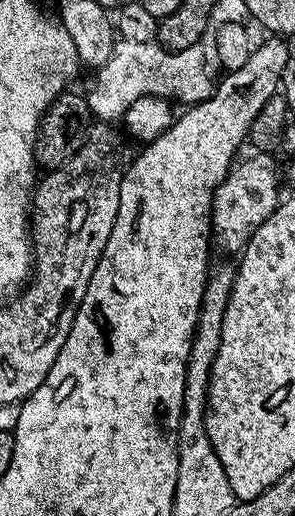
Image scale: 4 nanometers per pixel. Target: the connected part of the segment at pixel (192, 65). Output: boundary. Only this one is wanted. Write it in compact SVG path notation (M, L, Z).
M118 39L110 58L93 74L94 83L85 94L91 116L112 123L121 120L127 108L146 96L180 100L184 105L206 101L214 90L210 73L206 70L206 53L201 44L184 47L184 51L170 52L163 49L157 40L148 43L128 43Z

